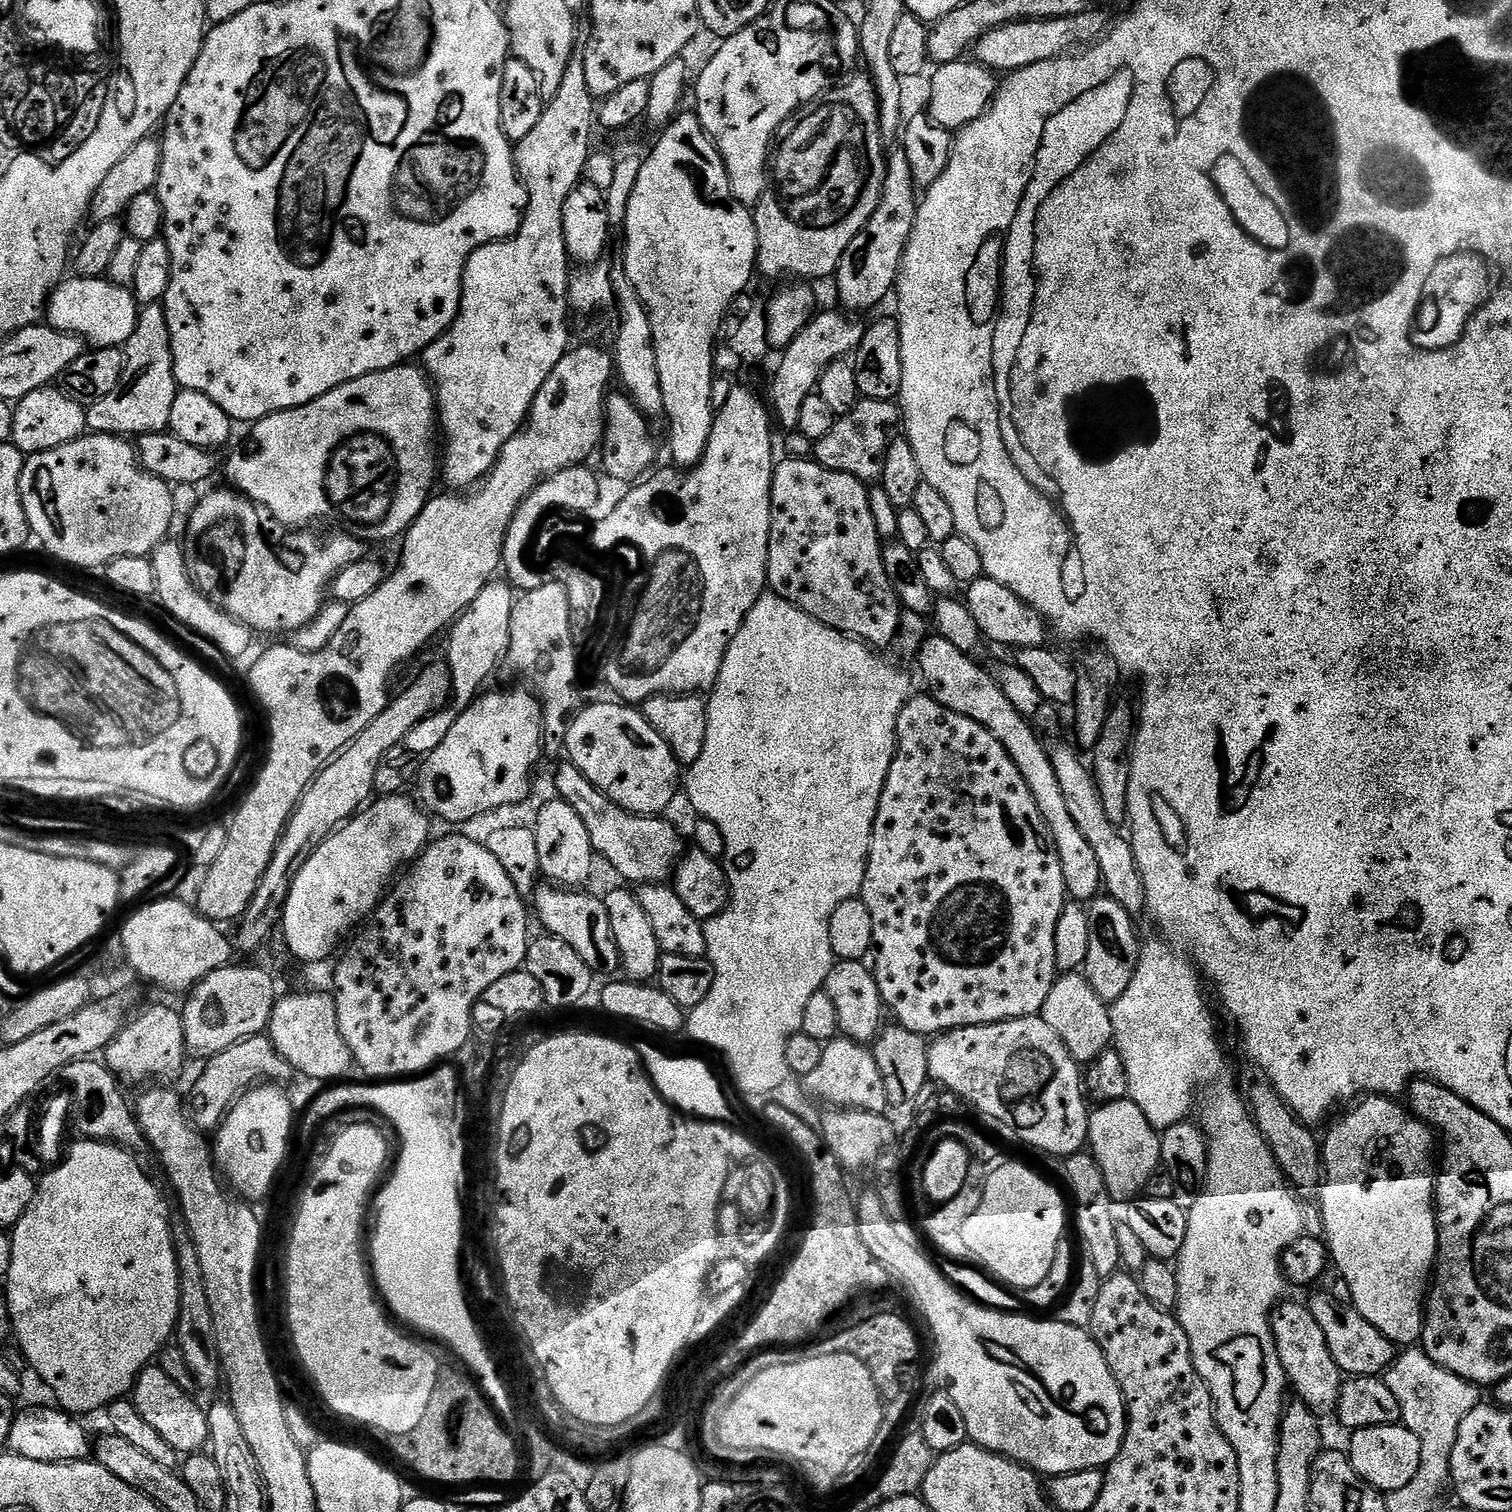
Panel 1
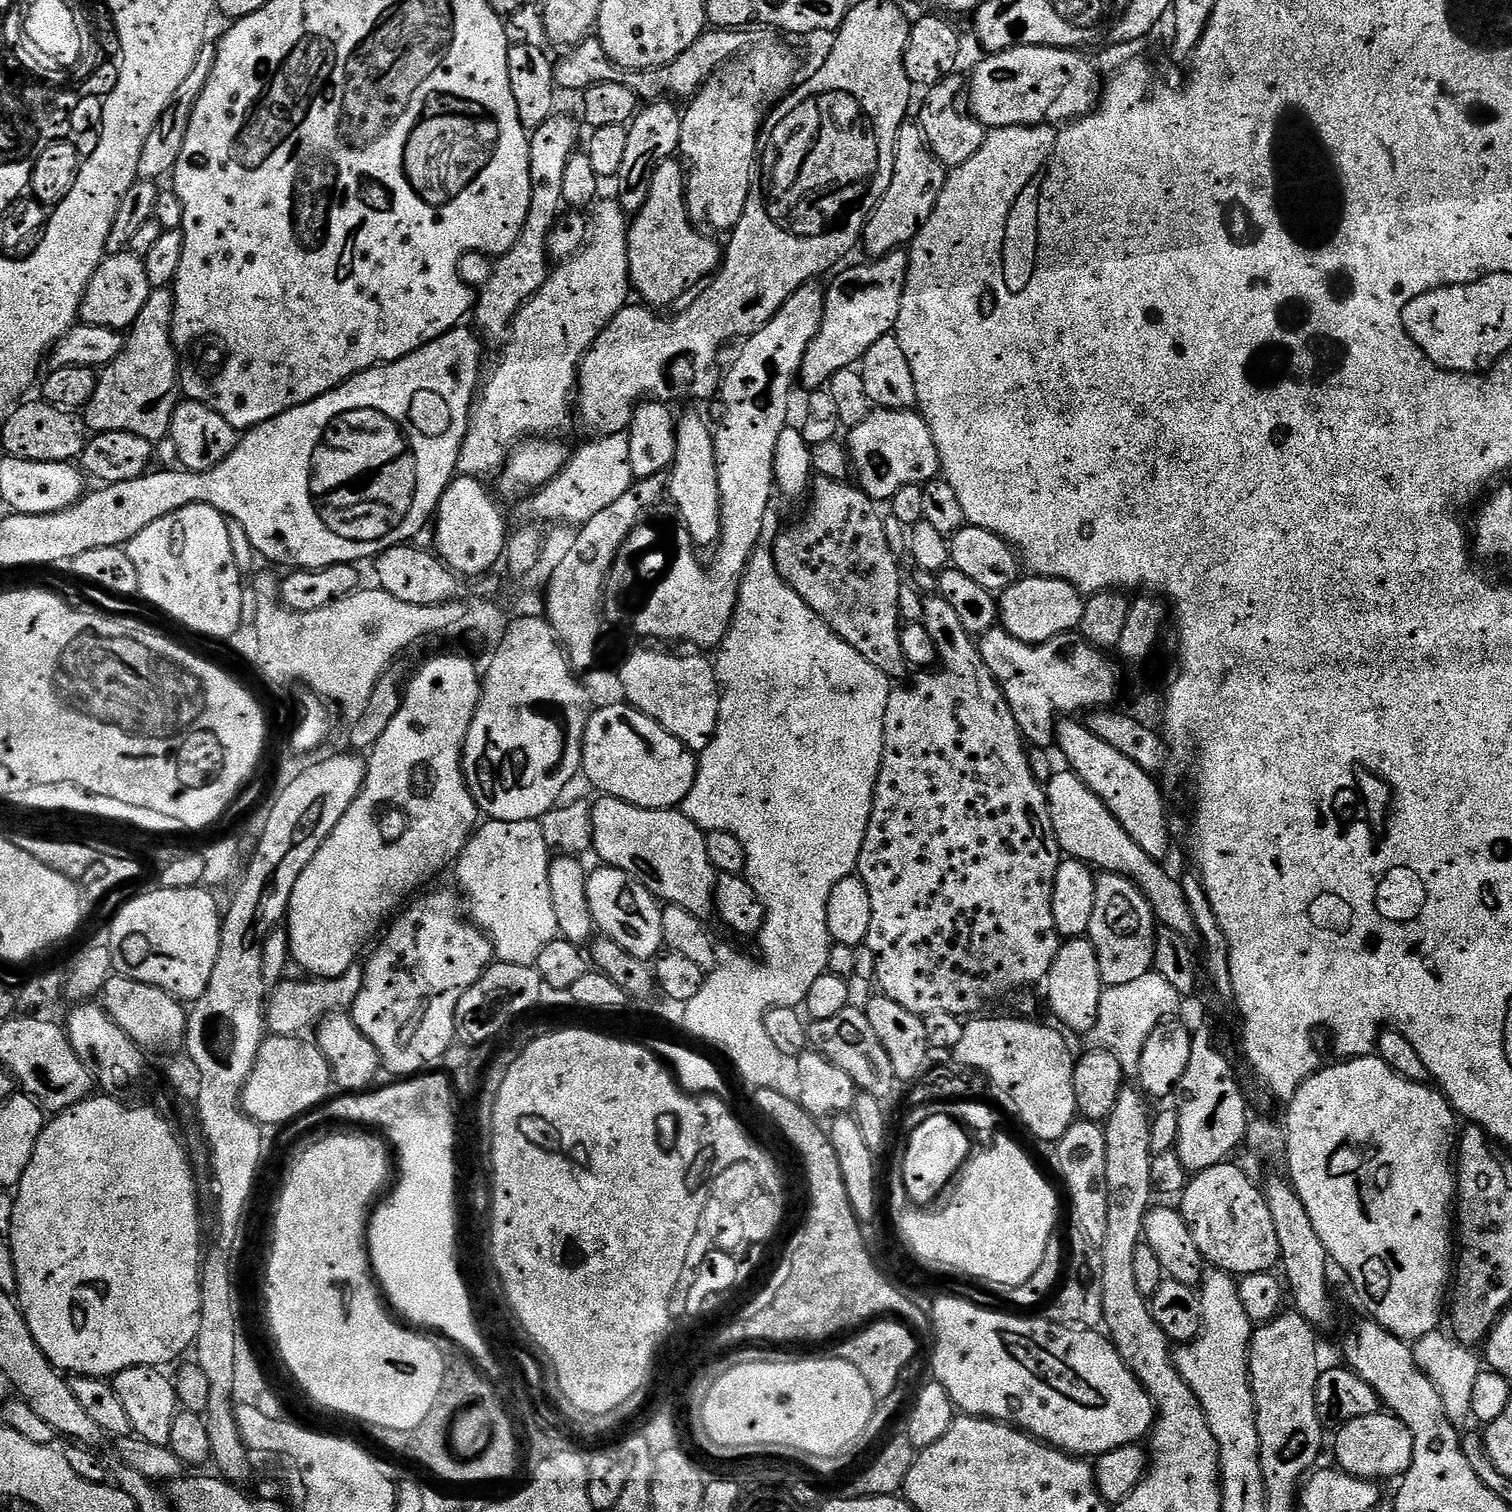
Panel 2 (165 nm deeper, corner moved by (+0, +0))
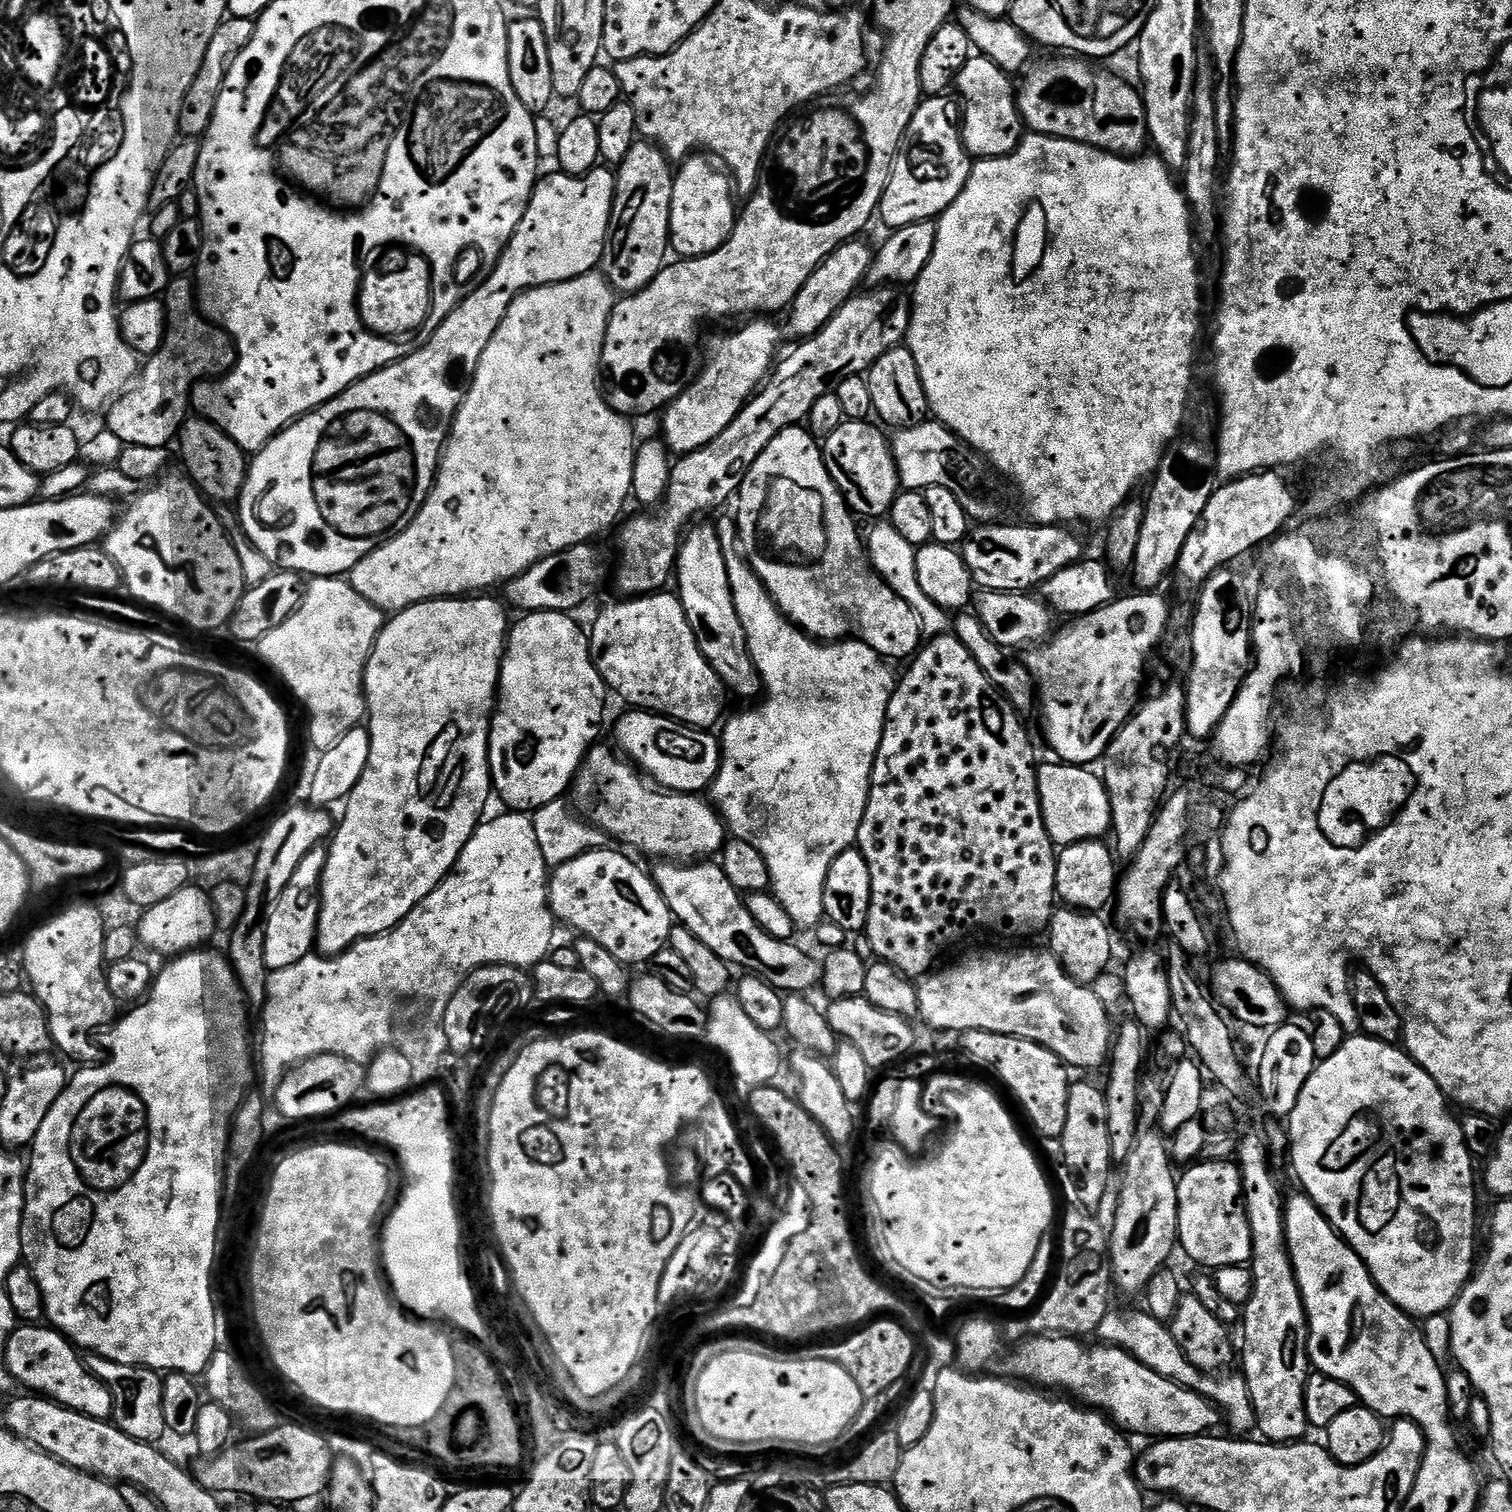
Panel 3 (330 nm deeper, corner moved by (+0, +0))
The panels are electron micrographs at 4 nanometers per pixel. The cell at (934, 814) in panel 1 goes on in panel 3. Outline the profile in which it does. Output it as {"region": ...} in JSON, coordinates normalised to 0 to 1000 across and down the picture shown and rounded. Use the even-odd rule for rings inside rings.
{"region":[[[619,419],[610,427],[600,440],[601,445],[595,448],[589,467],[586,470],[586,480],[577,510],[577,519],[573,530],[573,538],[567,549],[566,558],[575,573],[575,604],[573,620],[580,636],[591,639],[601,647],[610,647],[620,640],[619,634],[624,627],[630,627],[635,622],[635,614],[657,614],[667,619],[685,619],[692,617],[696,606],[700,603],[698,592],[699,559],[696,558],[689,541],[687,525],[687,502],[683,495],[683,489],[675,477],[675,472],[661,455],[656,452],[642,430],[630,419]]]}

